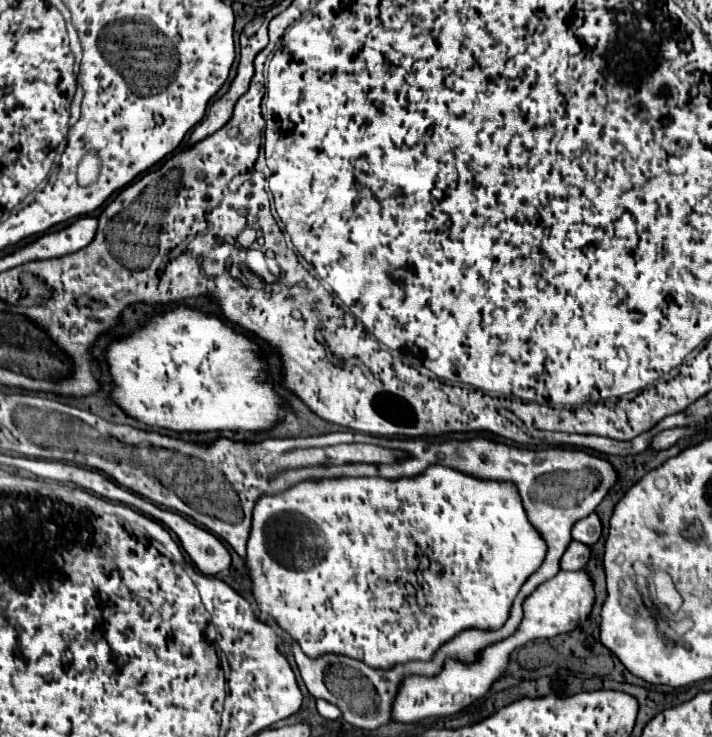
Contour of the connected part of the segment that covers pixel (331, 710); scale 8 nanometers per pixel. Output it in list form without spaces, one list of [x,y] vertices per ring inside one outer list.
[[[318,700],[318,712],[328,720],[337,720],[341,717],[341,711],[325,700]]]

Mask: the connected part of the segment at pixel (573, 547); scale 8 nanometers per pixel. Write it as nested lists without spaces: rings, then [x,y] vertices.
[[[571,543],[567,547],[567,551],[563,553],[561,561],[559,561],[559,567],[561,571],[579,571],[585,567],[585,563],[589,561],[589,547],[587,545],[579,545],[579,543]]]

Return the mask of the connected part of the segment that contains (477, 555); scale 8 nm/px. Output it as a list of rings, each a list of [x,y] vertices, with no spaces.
[[[431,465],[423,475],[413,479],[385,481],[381,477],[371,477],[371,479],[363,477],[363,479],[303,481],[281,495],[261,497],[253,511],[253,527],[247,543],[247,567],[251,571],[253,595],[259,609],[267,615],[273,615],[281,631],[285,631],[291,639],[299,641],[305,655],[317,657],[323,653],[337,653],[355,657],[375,669],[391,669],[395,663],[405,663],[411,659],[429,661],[431,655],[441,647],[441,643],[445,643],[463,629],[501,627],[509,615],[511,603],[519,587],[531,573],[539,569],[545,553],[547,545],[539,537],[539,533],[535,533],[535,529],[531,527],[523,511],[521,499],[511,483],[483,481],[443,465]]]

